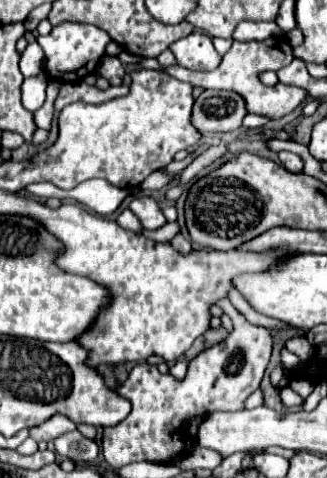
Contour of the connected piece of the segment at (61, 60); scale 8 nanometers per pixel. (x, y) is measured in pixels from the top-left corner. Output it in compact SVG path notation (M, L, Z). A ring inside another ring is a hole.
M62 23L52 29L50 35L38 37L38 45L44 51L44 71L56 79L56 81L78 81L84 79L86 75L94 73L98 67L100 57L106 53L106 45L110 43L110 37L92 25L82 25L82 23ZM86 67L86 75L76 75L78 69Z

